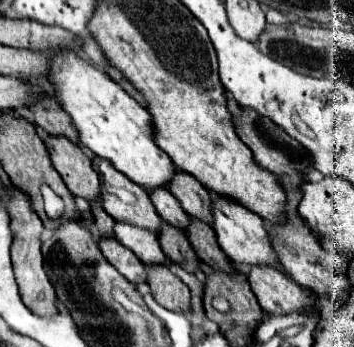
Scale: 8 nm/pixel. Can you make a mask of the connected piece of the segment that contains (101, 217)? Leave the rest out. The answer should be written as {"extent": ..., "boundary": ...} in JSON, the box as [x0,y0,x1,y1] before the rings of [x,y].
{"extent":[91,203,113,239],"boundary":[[[97,203],[97,205],[91,205],[91,213],[95,217],[95,227],[97,227],[97,239],[105,239],[105,237],[113,237],[113,219],[103,211],[103,207]]]}

